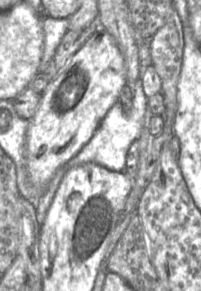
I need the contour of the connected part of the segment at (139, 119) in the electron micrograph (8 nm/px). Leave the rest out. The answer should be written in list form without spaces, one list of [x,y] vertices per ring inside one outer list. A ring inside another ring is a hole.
[[[140,78],[140,81],[135,86],[131,109],[124,107],[119,99],[119,101],[106,113],[90,141],[85,144],[72,159],[56,171],[43,195],[36,204],[36,220],[39,227],[44,222],[56,190],[58,189],[63,176],[69,169],[85,163],[96,163],[112,171],[124,172],[128,149],[132,142],[139,138],[142,128],[150,115],[147,107],[147,100],[148,98],[143,91]]]

